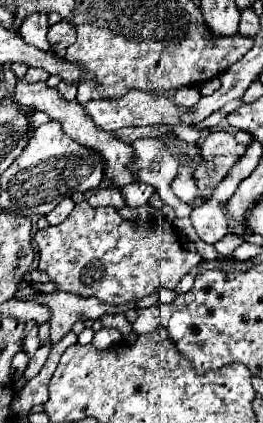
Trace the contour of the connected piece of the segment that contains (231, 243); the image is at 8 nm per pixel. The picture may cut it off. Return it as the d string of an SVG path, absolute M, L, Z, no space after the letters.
M227 234L214 245L215 250L222 256L231 255L238 246L244 242L244 237Z

